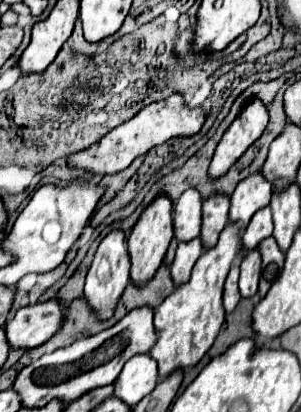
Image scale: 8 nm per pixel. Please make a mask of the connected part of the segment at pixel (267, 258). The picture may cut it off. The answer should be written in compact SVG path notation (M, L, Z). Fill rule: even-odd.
M273 237L261 241L259 251L261 251L261 257L263 257L263 265L269 265L269 263L281 265L285 261L285 253L279 249L279 245L277 245L277 241Z

